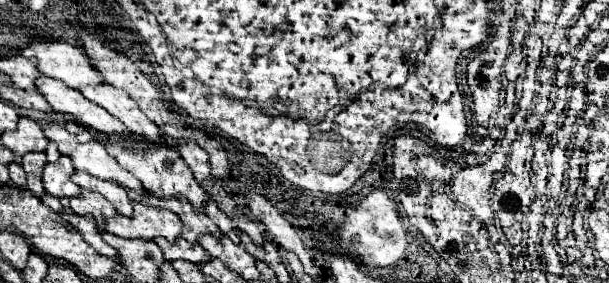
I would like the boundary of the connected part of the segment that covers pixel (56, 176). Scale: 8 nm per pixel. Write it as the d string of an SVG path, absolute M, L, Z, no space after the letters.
M61 155L59 161L47 163L43 169L43 187L53 197L77 197L81 189L71 181L71 175L75 173L71 159Z

